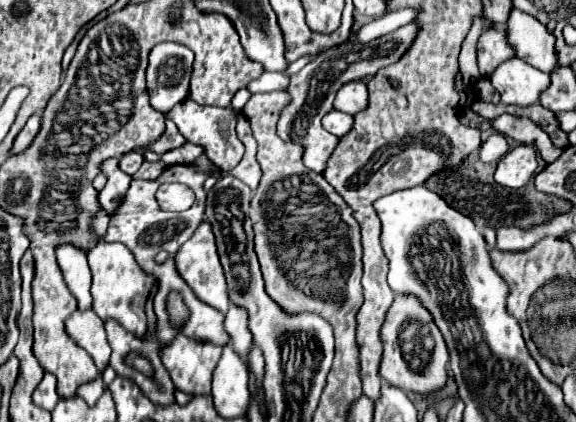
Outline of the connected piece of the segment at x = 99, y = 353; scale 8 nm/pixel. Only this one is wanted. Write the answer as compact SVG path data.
M77 309L65 321L65 329L67 329L67 335L71 339L75 339L75 343L93 357L93 361L99 369L105 369L109 365L111 347L105 337L103 321L99 317L95 317L95 313L91 309L87 309L87 311Z

